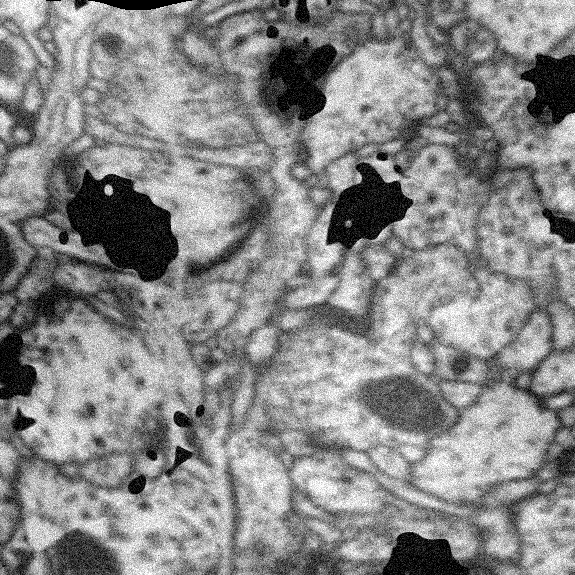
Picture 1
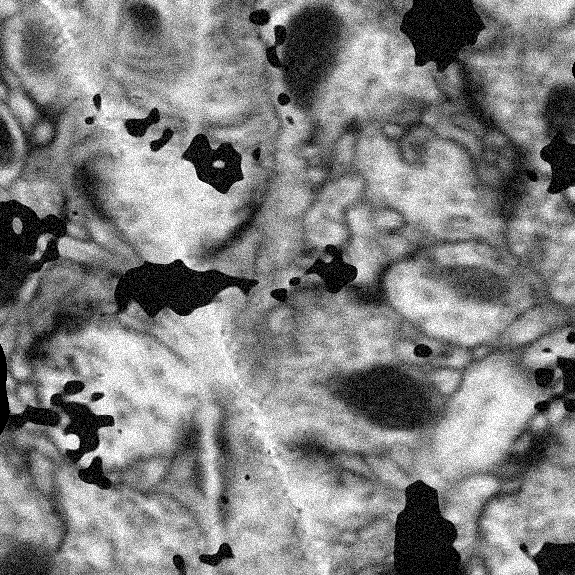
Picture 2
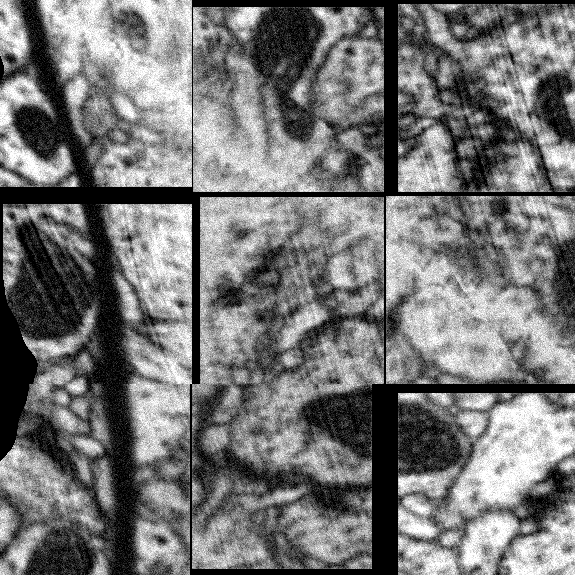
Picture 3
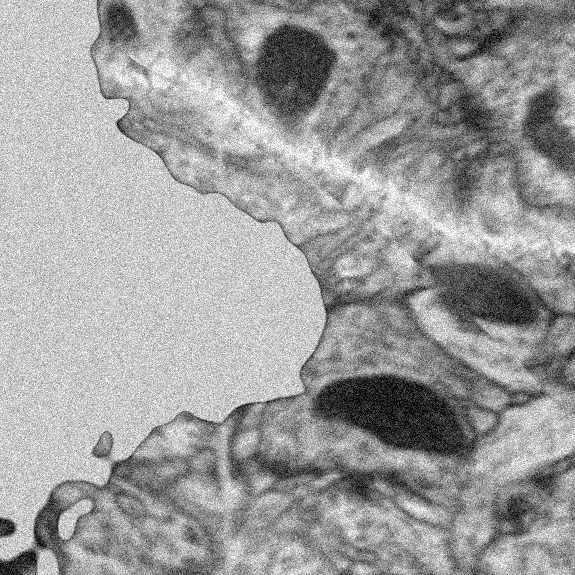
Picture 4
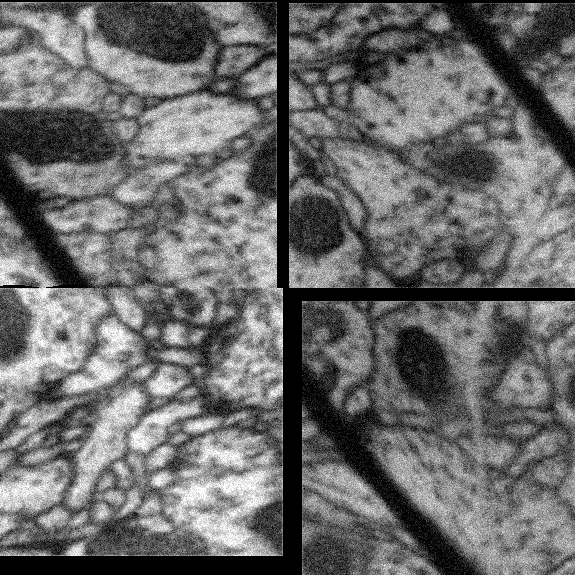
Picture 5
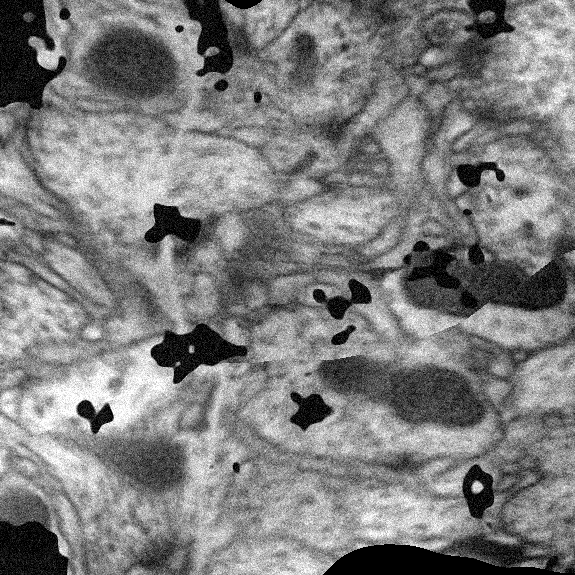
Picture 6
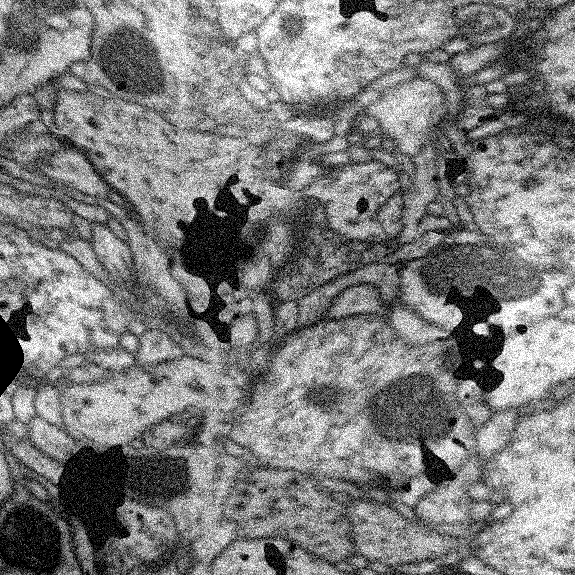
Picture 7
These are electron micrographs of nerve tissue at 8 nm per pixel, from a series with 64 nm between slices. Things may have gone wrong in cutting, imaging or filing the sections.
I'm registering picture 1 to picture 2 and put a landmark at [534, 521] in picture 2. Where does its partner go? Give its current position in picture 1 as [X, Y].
[570, 519]

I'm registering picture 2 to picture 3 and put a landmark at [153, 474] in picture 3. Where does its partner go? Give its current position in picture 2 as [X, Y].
[172, 459]

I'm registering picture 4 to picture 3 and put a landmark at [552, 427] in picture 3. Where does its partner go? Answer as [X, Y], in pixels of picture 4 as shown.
[557, 432]

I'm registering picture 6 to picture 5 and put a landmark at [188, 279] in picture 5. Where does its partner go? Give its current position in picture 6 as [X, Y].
[535, 530]

